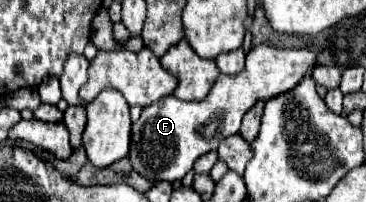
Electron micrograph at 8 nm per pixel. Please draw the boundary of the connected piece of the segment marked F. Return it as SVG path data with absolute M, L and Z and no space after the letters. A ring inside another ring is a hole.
M270 46L252 48L246 54L246 68L234 76L220 74L220 78L214 82L214 88L210 90L210 96L206 96L206 100L182 102L174 96L166 96L154 104L146 106L142 110L140 118L132 124L132 142L130 142L130 154L128 154L132 166L146 166L148 172L142 172L142 176L146 180L150 180L152 184L162 182L162 180L174 182L176 178L184 178L186 172L192 170L194 162L202 154L216 150L224 138L228 138L240 130L240 122L242 122L242 116L246 114L246 110L250 110L258 100L268 100L272 96L288 92L306 74L310 74L312 68L314 68L314 54L308 50L278 50L278 48L270 48Z

